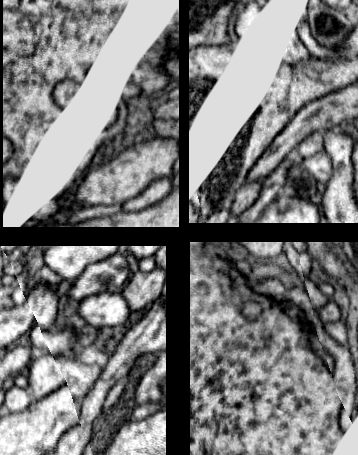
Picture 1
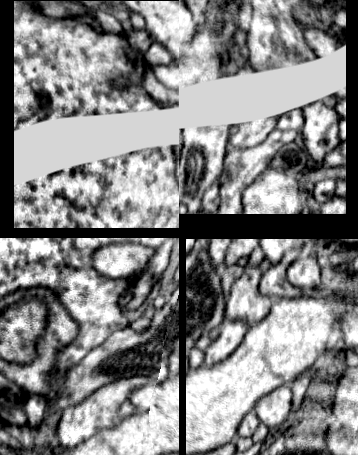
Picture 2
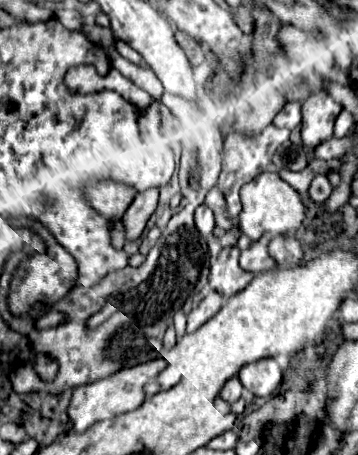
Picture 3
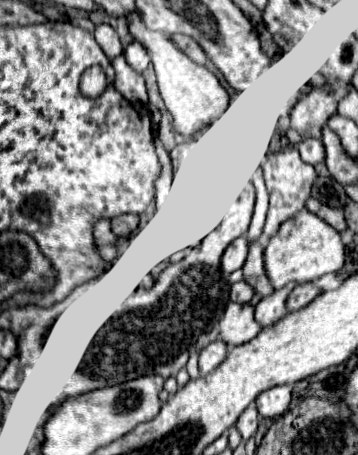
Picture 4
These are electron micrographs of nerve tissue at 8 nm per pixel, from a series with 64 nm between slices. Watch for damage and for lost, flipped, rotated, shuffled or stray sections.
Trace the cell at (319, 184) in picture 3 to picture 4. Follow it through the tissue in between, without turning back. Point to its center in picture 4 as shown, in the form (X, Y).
(357, 218)

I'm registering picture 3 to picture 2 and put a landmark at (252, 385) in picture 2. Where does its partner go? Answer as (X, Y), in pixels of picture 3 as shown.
(234, 347)

